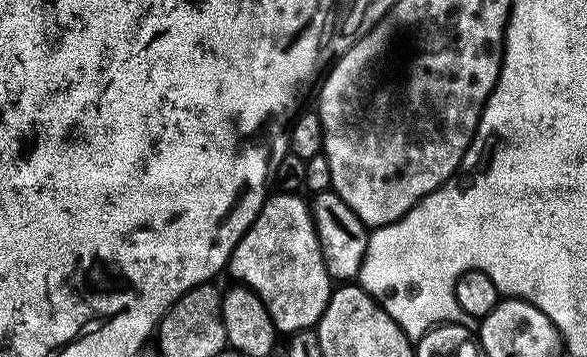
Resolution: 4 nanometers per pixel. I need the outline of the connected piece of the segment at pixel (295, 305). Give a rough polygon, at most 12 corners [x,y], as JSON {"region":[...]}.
{"region":[[271,193],[228,263],[282,336],[332,293],[310,202]]}

